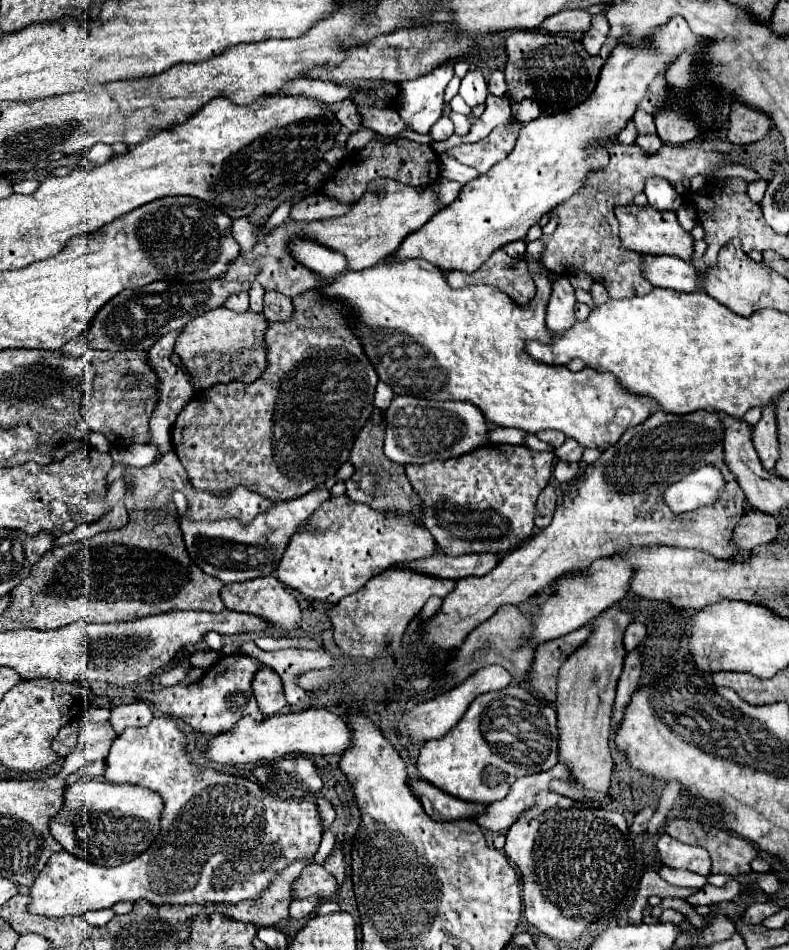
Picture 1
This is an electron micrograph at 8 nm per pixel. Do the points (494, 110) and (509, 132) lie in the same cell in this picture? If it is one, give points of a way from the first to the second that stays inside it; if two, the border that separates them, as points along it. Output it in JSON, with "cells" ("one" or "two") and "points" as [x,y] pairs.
{"cells":"two","points":[[445,153],[448,149],[462,143],[477,143],[486,138],[496,127],[509,124],[513,120]]}

